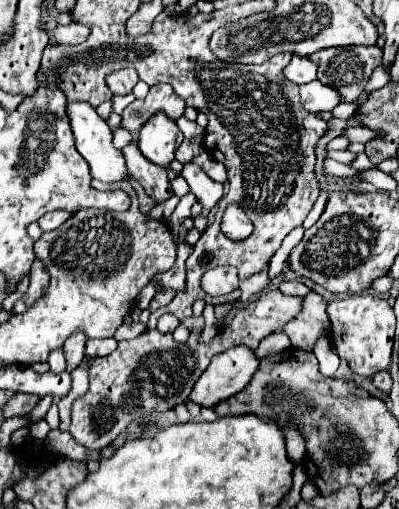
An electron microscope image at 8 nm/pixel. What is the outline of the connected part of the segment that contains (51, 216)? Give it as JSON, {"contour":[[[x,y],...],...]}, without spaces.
{"contour":[[[50,211],[38,219],[38,225],[42,231],[52,231],[52,229],[58,229],[68,217],[70,217],[68,211]]]}

